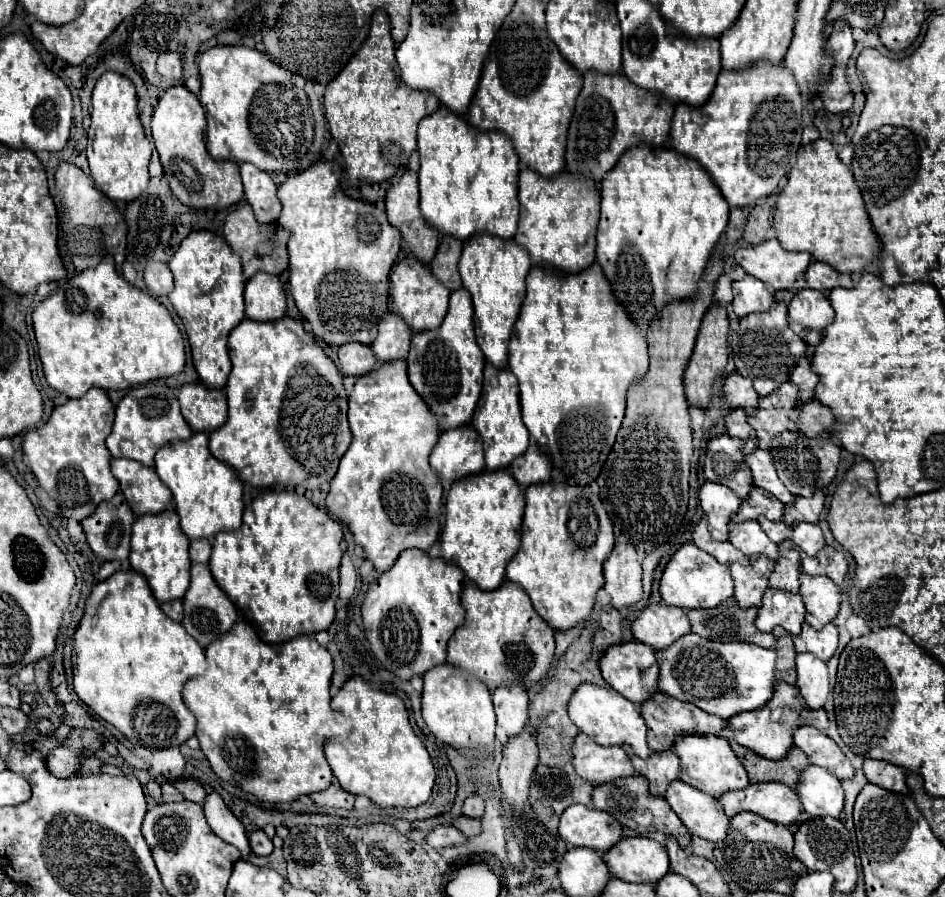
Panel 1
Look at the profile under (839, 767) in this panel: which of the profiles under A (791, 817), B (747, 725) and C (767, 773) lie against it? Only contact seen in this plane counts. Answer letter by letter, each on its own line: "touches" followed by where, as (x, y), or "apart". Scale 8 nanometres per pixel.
A: apart
B: touches (806, 725)
C: touches (803, 752)

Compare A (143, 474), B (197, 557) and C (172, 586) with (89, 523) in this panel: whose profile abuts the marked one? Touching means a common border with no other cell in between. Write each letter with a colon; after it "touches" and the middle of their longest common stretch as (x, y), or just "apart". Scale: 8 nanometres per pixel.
A: touches (127, 503)
B: apart
C: touches (130, 537)

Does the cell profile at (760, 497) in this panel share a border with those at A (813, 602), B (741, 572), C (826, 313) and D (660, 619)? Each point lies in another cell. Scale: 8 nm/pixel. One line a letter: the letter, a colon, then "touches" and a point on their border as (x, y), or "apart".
A: apart
B: apart
C: apart
D: apart

